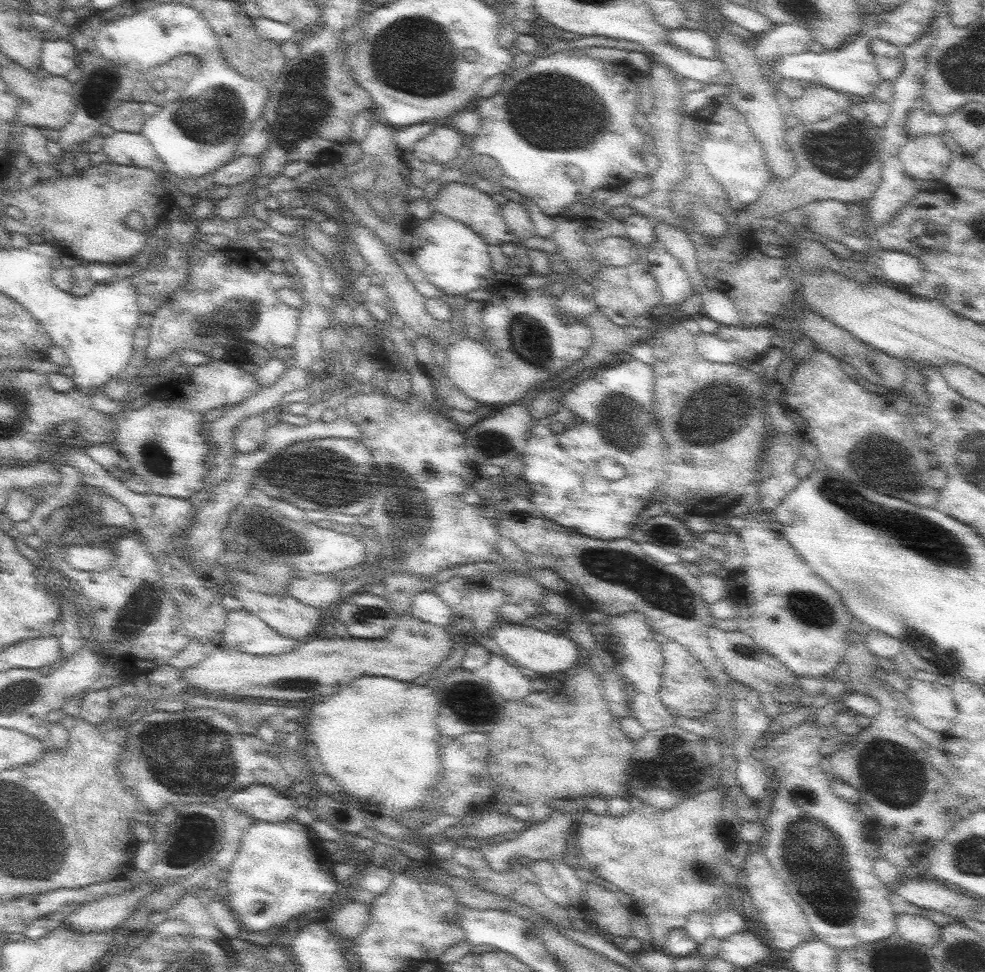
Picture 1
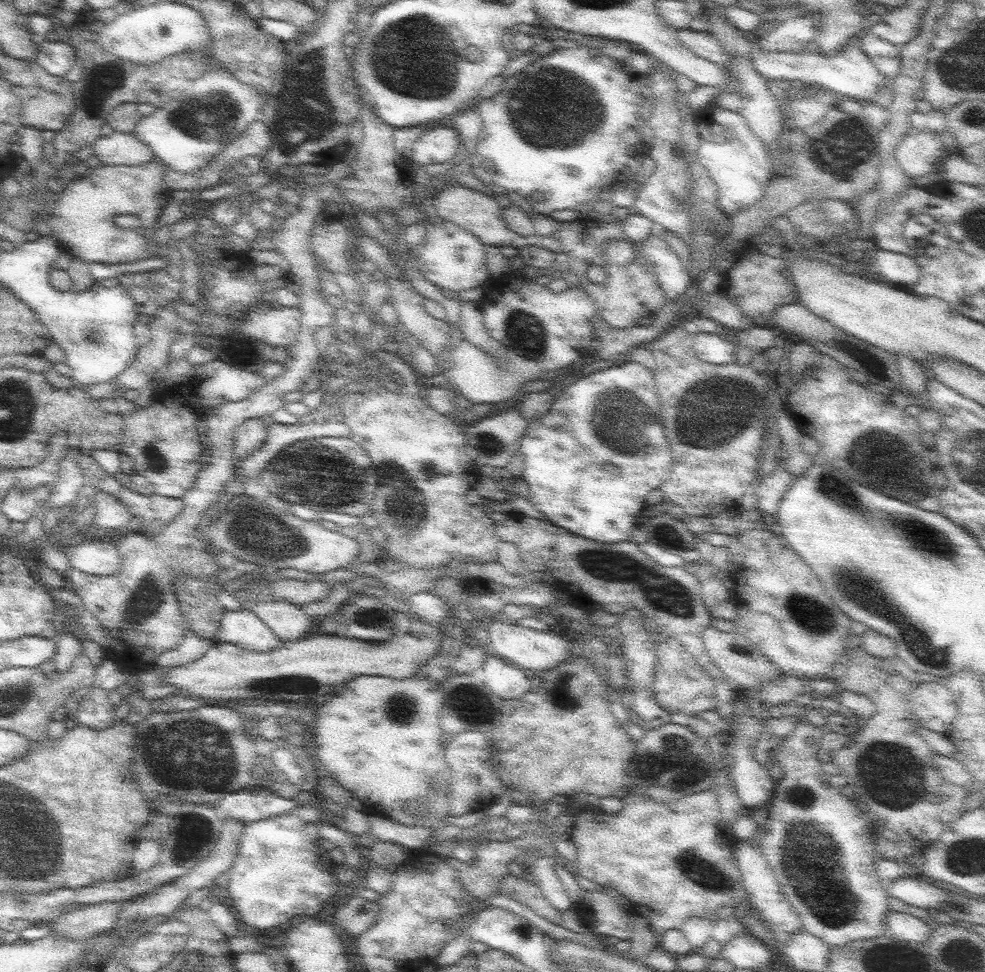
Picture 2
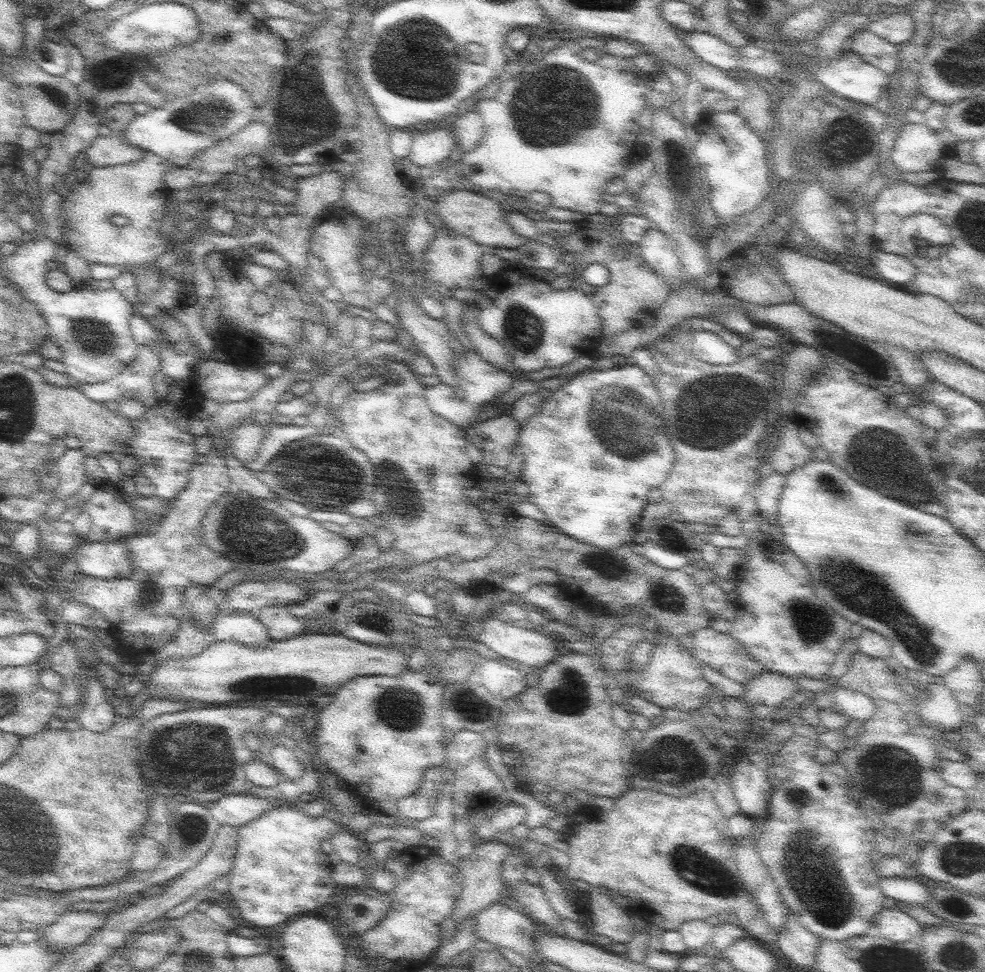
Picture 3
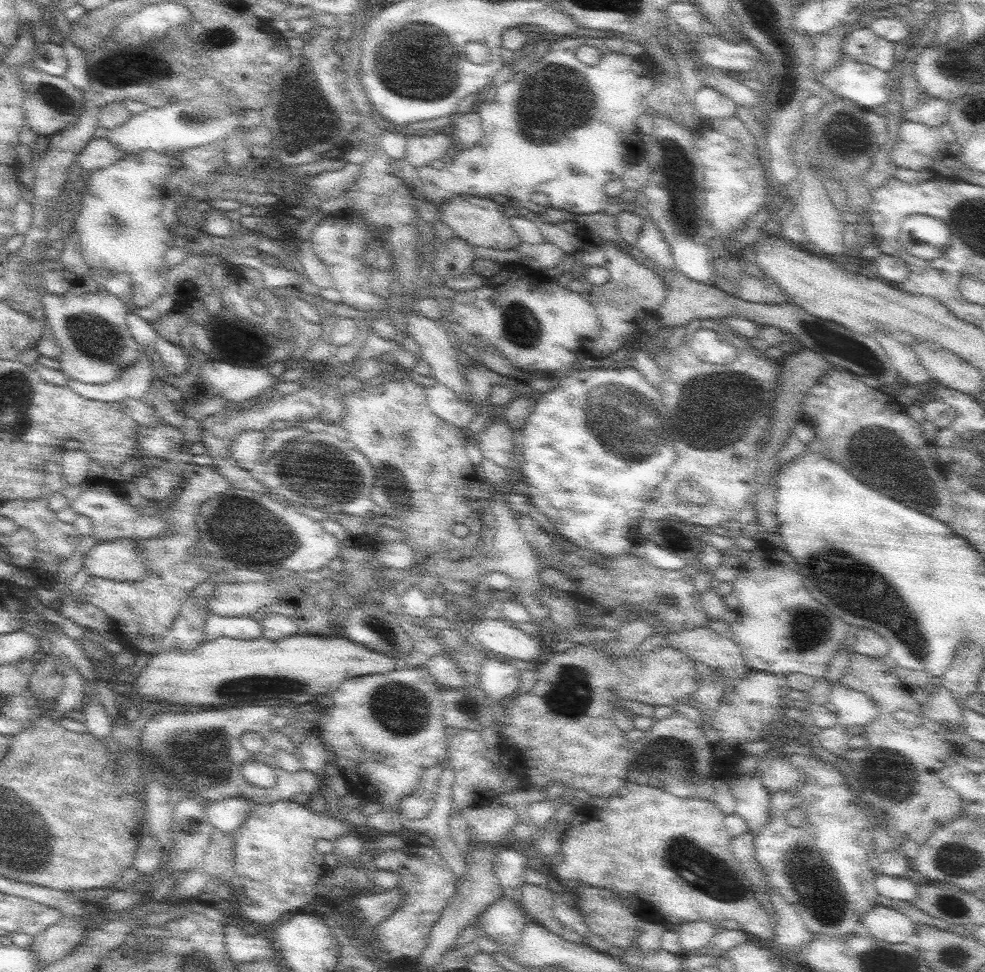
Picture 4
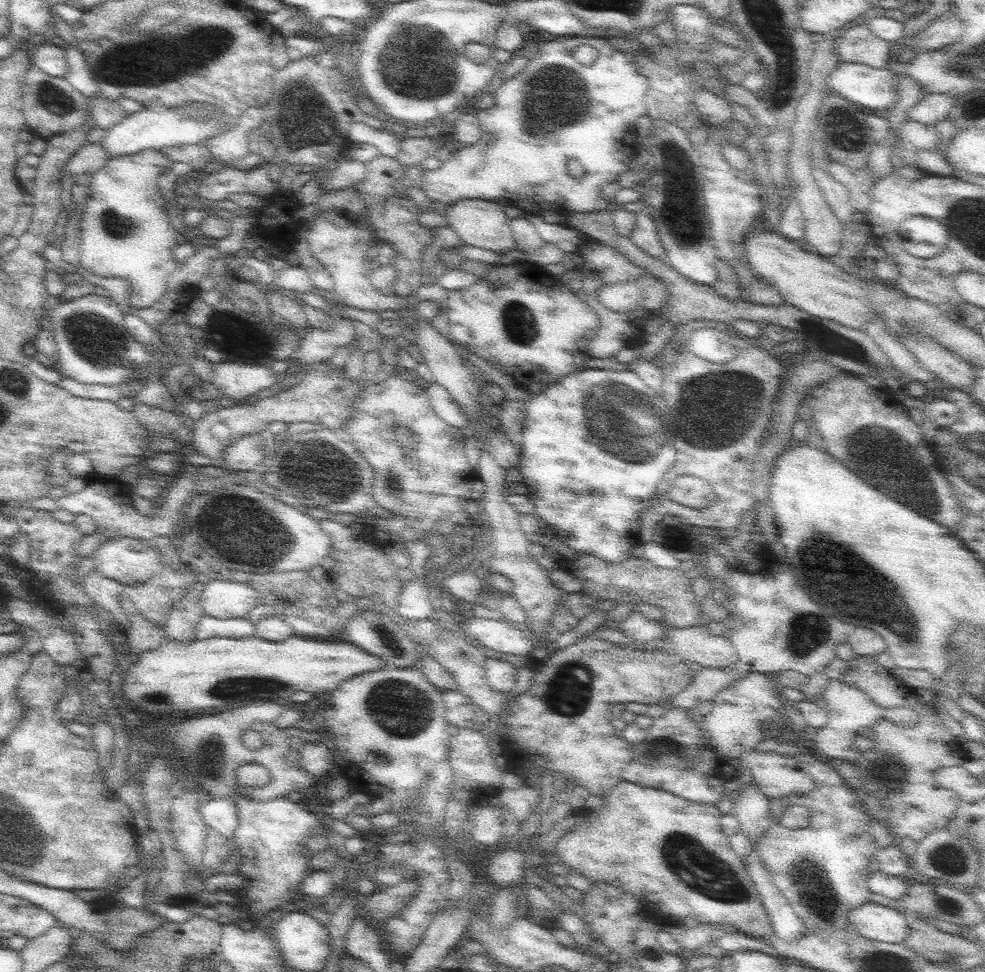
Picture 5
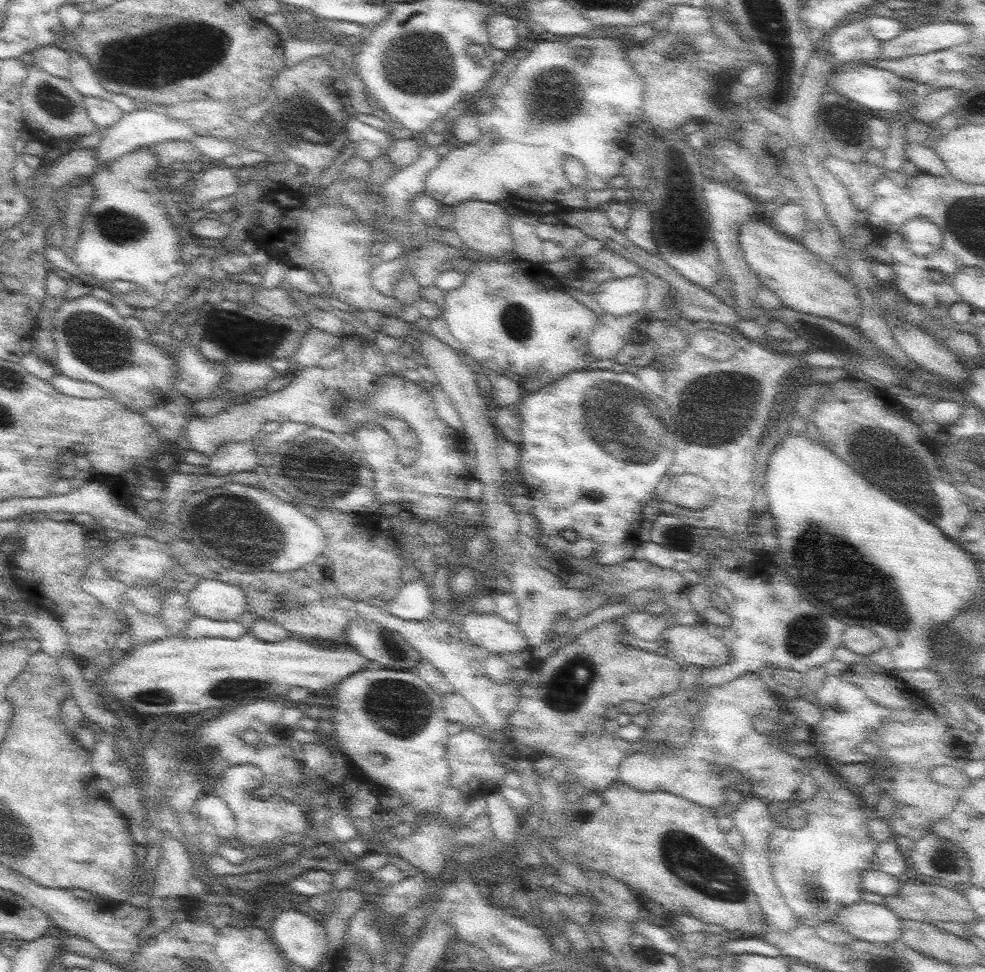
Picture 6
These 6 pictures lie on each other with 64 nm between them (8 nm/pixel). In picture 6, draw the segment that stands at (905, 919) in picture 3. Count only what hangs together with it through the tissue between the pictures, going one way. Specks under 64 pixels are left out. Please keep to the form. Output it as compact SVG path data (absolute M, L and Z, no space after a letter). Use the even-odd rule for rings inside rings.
M859 900L851 906L841 908L831 922L853 934L857 940L877 946L901 938L901 920L883 904L869 904Z

